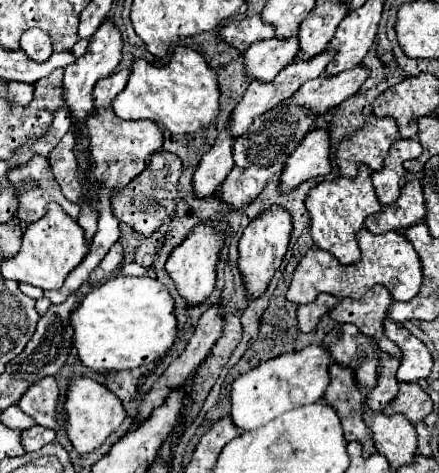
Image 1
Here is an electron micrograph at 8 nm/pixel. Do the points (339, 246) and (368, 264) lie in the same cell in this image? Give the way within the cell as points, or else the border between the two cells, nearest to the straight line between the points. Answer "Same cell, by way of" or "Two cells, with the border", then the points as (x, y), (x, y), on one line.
Two cells, with the border (314, 246), (332, 253), (341, 265), (357, 263), (361, 259), (361, 252), (355, 239), (355, 233), (364, 228)

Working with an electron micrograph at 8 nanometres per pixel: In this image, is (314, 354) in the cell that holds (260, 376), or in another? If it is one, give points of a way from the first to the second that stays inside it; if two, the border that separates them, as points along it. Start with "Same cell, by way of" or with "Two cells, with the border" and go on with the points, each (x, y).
Same cell, by way of (287, 364)

